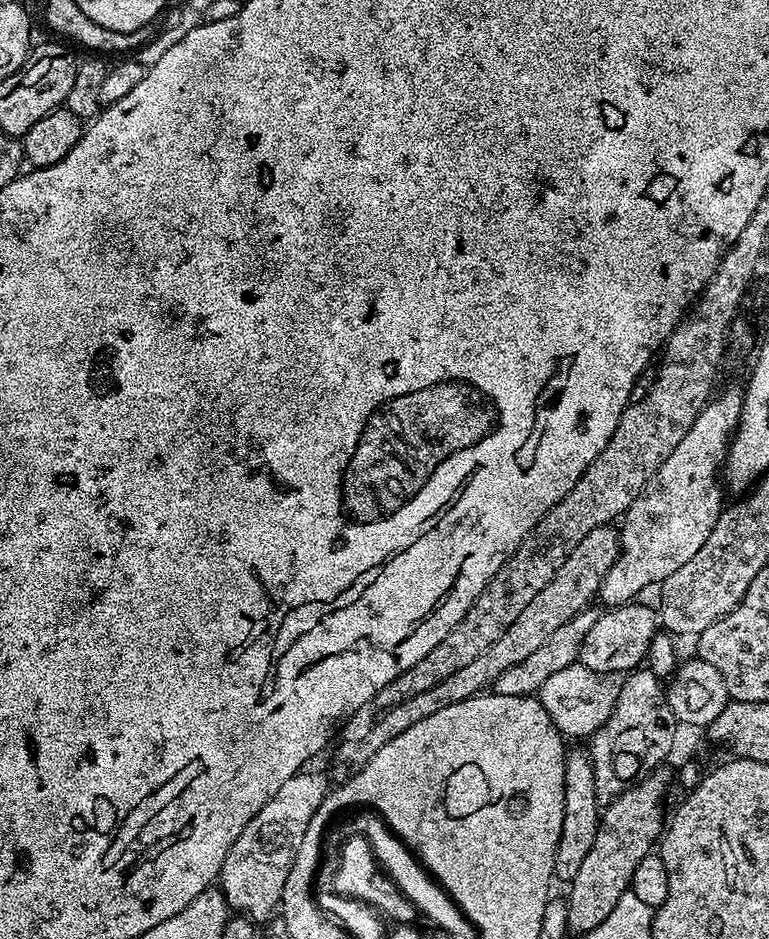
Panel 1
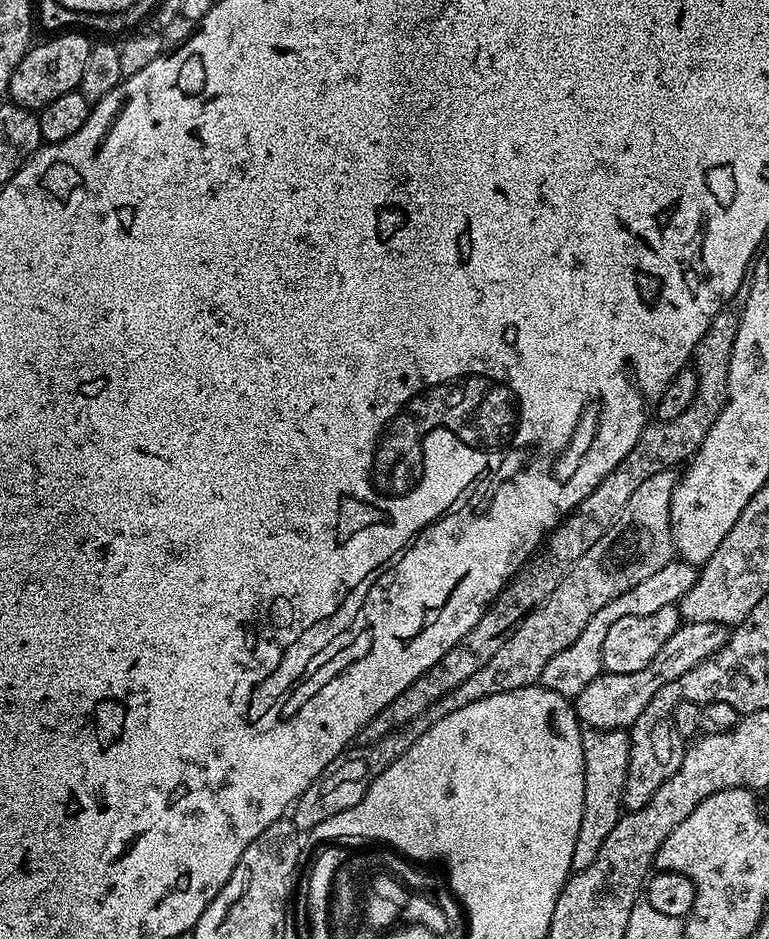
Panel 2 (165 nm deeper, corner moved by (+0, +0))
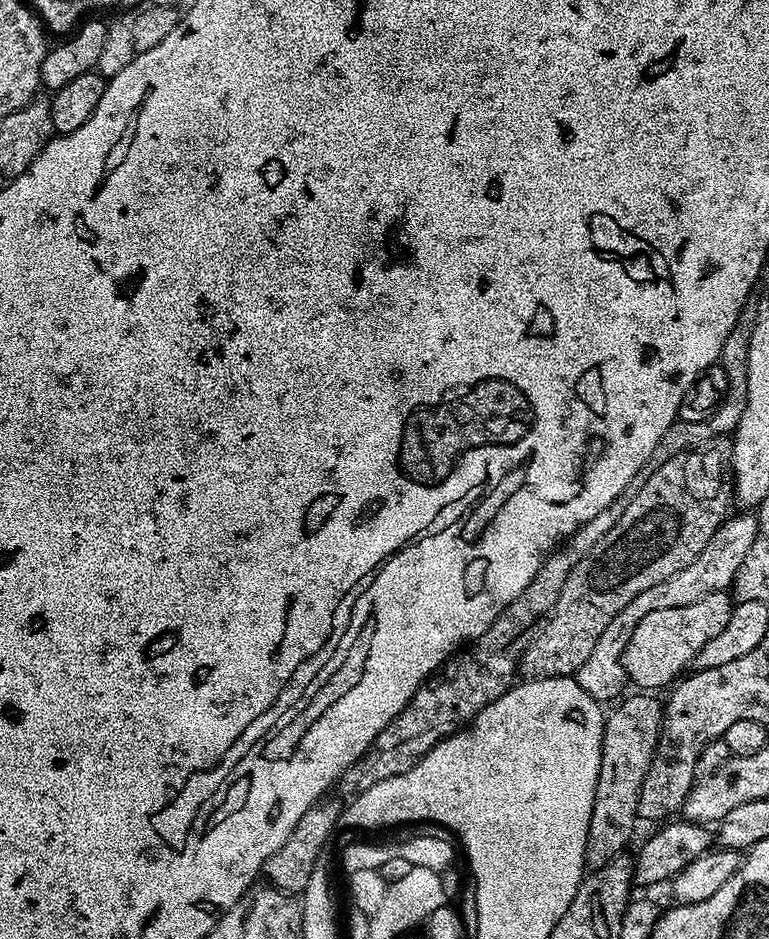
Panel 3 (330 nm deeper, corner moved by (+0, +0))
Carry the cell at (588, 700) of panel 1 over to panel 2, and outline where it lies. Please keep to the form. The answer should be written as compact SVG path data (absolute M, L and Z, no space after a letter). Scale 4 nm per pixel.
M684 622L680 629L666 640L666 646L654 654L650 666L642 670L634 670L634 674L614 674L604 672L582 694L574 698L576 717L581 725L590 728L622 728L631 729L635 725L638 714L650 706L654 694L662 690L670 682L682 678L686 673L693 672L702 661L710 658L718 650L724 648L728 641L730 628L718 622Z

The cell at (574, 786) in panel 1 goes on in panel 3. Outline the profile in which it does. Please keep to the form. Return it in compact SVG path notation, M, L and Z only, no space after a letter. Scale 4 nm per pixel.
M636 694L629 700L621 699L613 712L604 717L604 733L602 734L602 762L598 770L598 786L594 790L594 810L590 814L590 830L586 838L584 863L595 870L609 864L615 856L621 855L638 825L638 794L642 790L642 782L650 770L650 762L656 753L656 743L660 737L661 701L656 701L652 694Z

